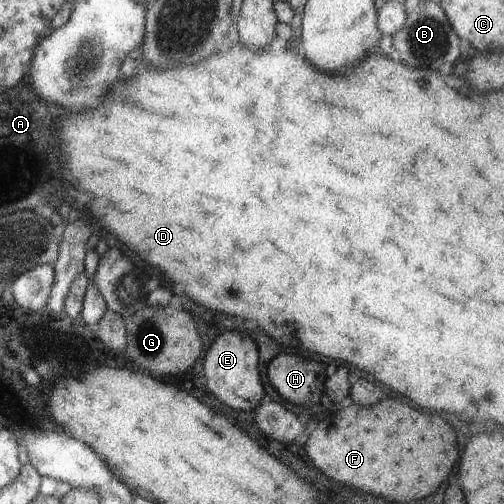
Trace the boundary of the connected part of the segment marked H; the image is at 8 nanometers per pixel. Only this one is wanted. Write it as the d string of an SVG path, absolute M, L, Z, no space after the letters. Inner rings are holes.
M281 351L274 356L266 364L267 380L269 384L278 392L281 398L293 402L293 404L301 404L301 406L313 406L319 400L327 402L327 398L337 404L341 402L343 396L347 396L349 390L349 382L347 382L347 370L343 366L339 366L333 374L326 376L323 374L323 364L315 362L315 360L307 360L303 356L295 356L295 354L287 354Z

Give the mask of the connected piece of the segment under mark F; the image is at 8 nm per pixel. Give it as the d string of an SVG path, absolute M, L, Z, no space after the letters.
M383 398L369 408L351 404L333 416L325 416L321 422L317 422L315 428L310 426L305 440L305 456L319 472L323 472L327 478L331 476L333 482L365 494L381 496L389 502L411 502L433 494L445 482L455 466L457 448L453 428L439 416L419 412L397 398Z

